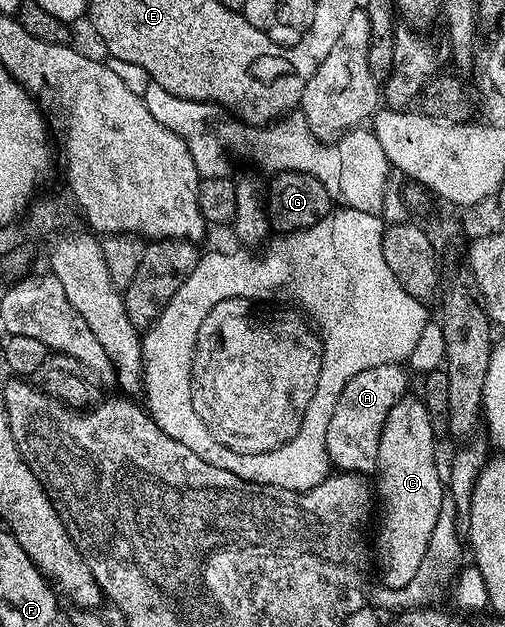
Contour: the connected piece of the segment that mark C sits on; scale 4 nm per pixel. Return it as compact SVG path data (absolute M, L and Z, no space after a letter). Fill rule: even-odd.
M407 396L401 398L388 412L388 420L380 436L378 449L378 469L376 479L376 498L383 502L382 519L377 519L378 539L372 542L372 562L376 567L376 578L381 585L388 588L403 588L411 582L412 576L421 570L424 552L436 527L436 518L440 513L441 500L444 495L444 479L439 470L440 460L434 455L436 439L432 424L428 420L428 408L424 408L421 397Z

